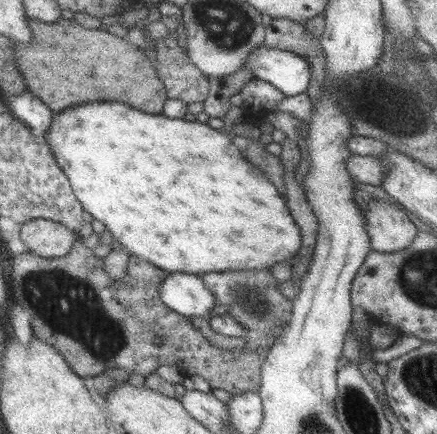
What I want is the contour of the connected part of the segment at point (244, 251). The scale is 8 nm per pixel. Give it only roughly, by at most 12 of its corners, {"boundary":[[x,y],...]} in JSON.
{"boundary":[[122,102],[42,135],[84,212],[167,273],[302,236],[206,123]]}

